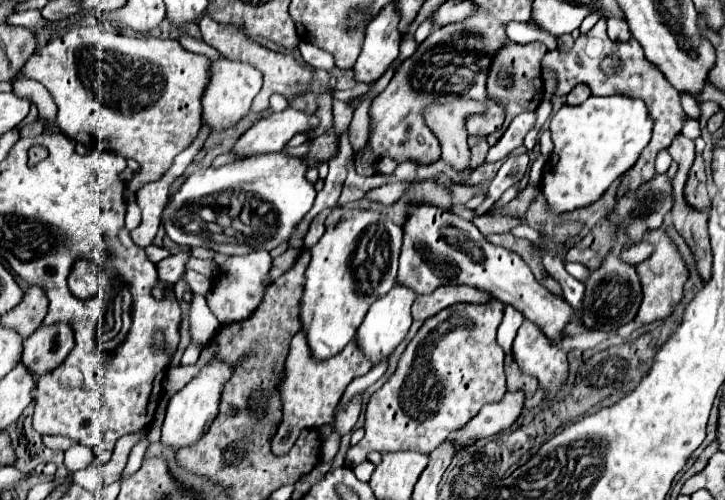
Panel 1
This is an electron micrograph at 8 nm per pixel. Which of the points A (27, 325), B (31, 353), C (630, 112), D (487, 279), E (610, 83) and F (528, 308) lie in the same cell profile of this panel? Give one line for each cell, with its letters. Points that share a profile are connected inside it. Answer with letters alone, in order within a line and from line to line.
A
B
C
D F
E

